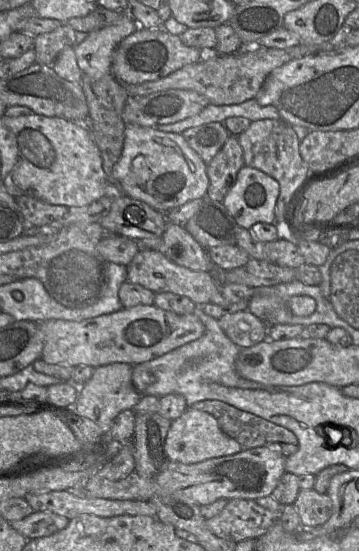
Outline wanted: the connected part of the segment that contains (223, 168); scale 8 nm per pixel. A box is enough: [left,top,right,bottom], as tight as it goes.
[206,134,243,202]

